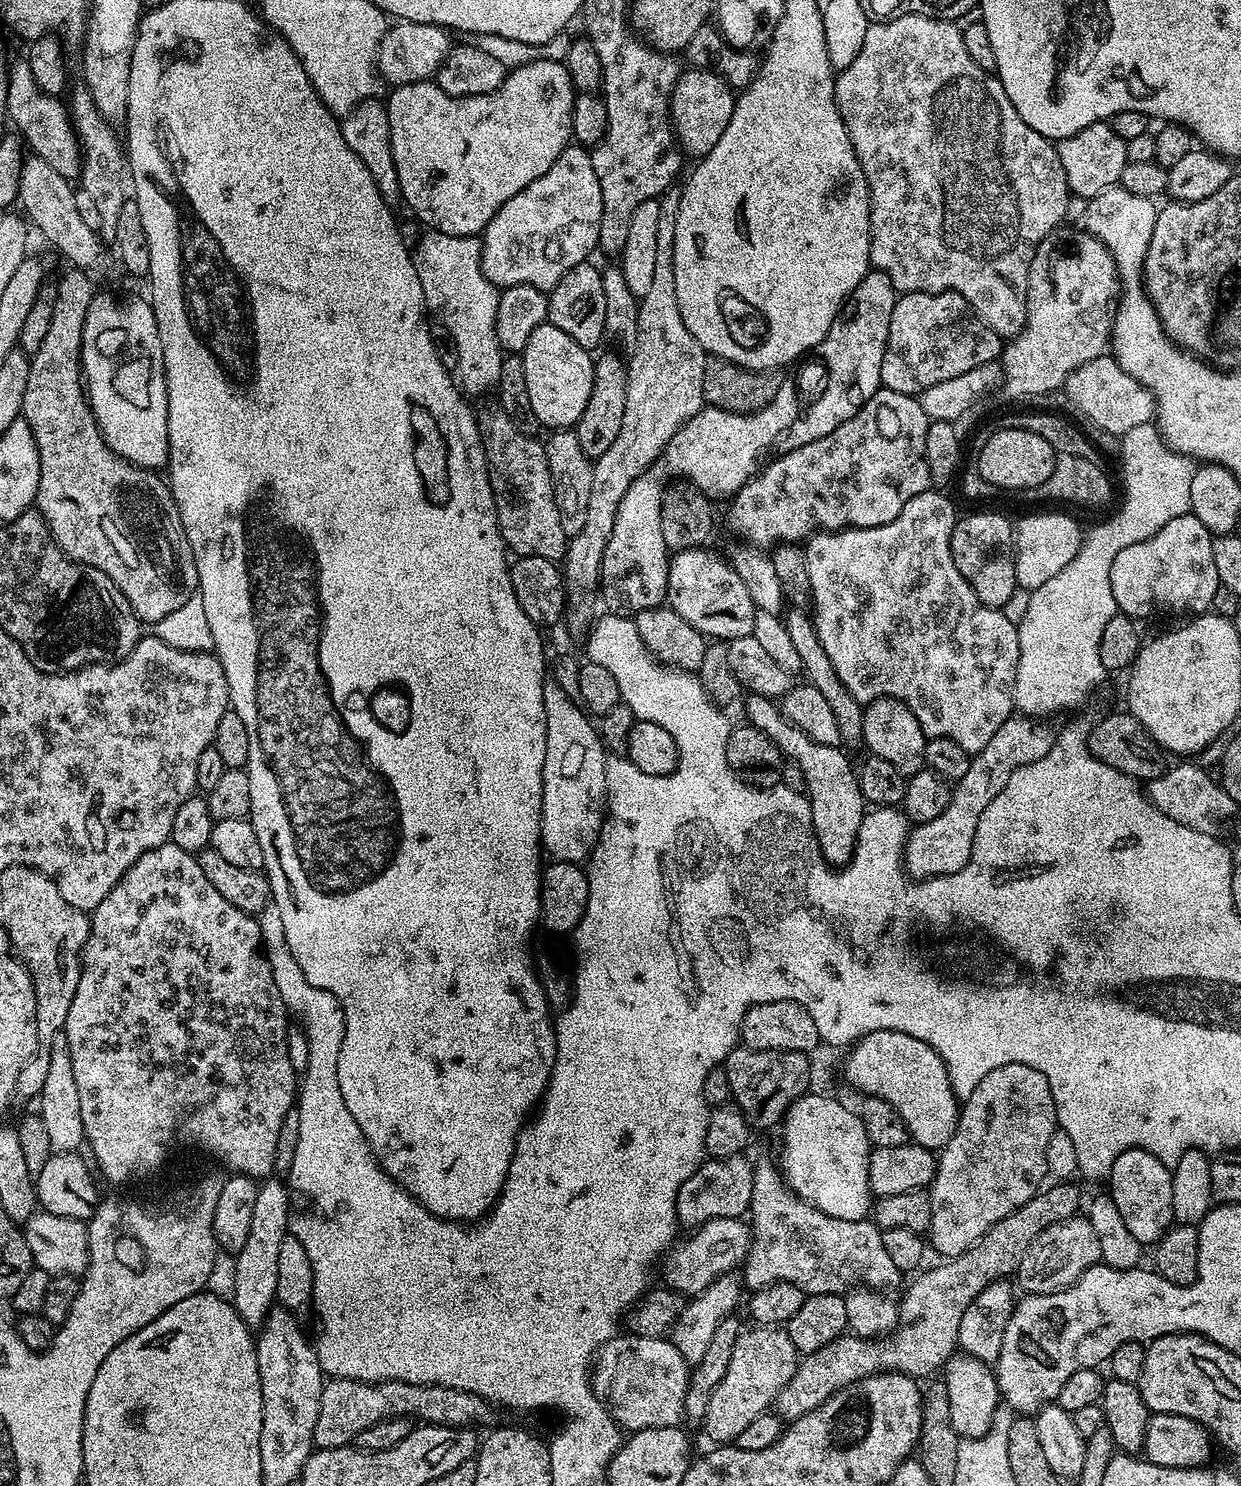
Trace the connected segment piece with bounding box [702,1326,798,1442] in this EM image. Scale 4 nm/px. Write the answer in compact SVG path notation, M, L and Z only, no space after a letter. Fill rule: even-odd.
M752 1326L752 1329L741 1331L737 1342L734 1344L733 1354L730 1357L730 1364L726 1369L726 1376L718 1382L717 1388L710 1398L709 1409L706 1410L705 1418L702 1421L702 1428L708 1431L712 1442L732 1442L750 1422L754 1422L759 1416L765 1415L775 1405L778 1395L790 1382L790 1378L796 1373L798 1353L794 1342L790 1342L787 1331L780 1326Z

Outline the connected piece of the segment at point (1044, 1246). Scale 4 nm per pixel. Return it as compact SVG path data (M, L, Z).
M1077 1214L1069 1220L1054 1222L1054 1226L1046 1226L1046 1230L1026 1246L1026 1254L1022 1254L1022 1262L1018 1262L1014 1280L1018 1288L1020 1283L1019 1291L1024 1294L1037 1296L1061 1292L1099 1263L1098 1234L1094 1234L1094 1226L1090 1226L1087 1215Z

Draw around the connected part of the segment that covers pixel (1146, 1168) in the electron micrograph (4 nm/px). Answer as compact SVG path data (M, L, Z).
M1131 1148L1114 1162L1106 1181L1107 1191L1112 1197L1114 1206L1118 1206L1118 1214L1122 1214L1122 1222L1138 1238L1142 1246L1155 1245L1164 1237L1165 1232L1173 1227L1172 1211L1174 1210L1174 1186L1172 1185L1172 1168L1164 1164L1154 1154L1141 1148Z

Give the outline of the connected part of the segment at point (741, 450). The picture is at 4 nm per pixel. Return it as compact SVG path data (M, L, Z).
M870 270L862 278L862 282L858 282L858 286L844 301L840 315L830 326L826 338L814 349L814 356L820 359L820 372L824 375L820 380L820 392L816 392L815 366L801 363L800 373L796 376L796 385L784 382L777 396L764 408L756 412L732 412L730 409L704 406L700 412L681 425L655 463L633 482L618 504L614 530L602 554L598 589L599 595L601 597L604 595L604 604L608 607L605 609L609 613L632 618L642 610L659 608L665 603L668 594L670 550L662 538L662 498L669 481L679 478L699 488L709 498L717 498L716 496L731 498L740 491L743 484L747 484L757 472L761 471L762 461L765 458L775 457L778 450L789 443L787 440L791 436L791 447L806 446L810 442L818 442L818 438L826 438L830 430L838 430L842 422L858 414L860 407L882 387L880 363L882 354L886 350L886 334L890 326L890 314L894 314L897 295L896 287L892 285L890 278L886 278L886 274L881 272Z

